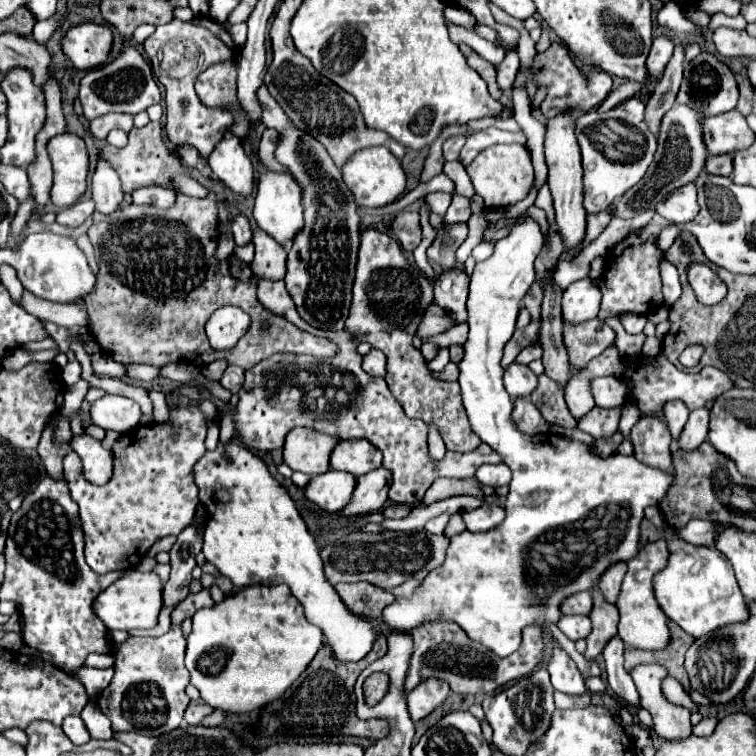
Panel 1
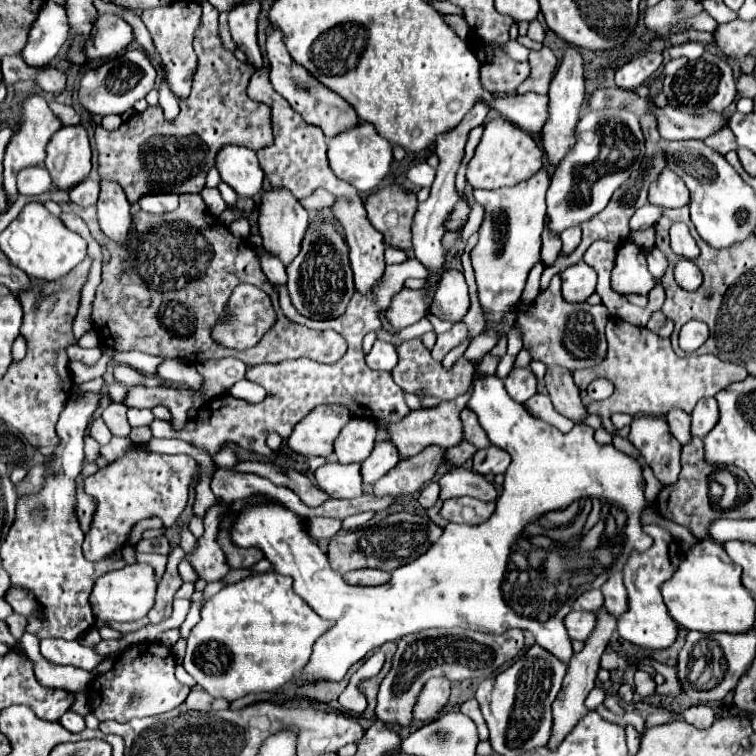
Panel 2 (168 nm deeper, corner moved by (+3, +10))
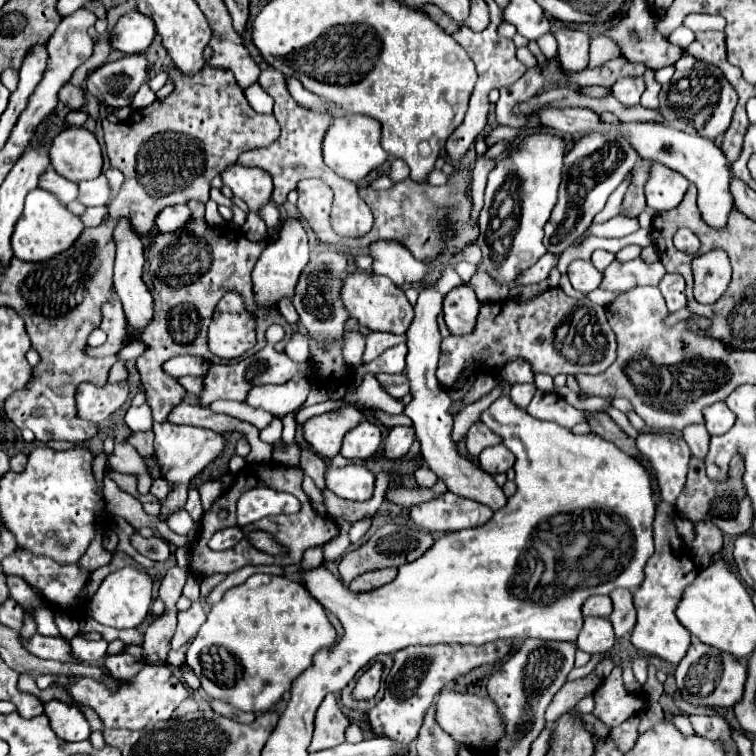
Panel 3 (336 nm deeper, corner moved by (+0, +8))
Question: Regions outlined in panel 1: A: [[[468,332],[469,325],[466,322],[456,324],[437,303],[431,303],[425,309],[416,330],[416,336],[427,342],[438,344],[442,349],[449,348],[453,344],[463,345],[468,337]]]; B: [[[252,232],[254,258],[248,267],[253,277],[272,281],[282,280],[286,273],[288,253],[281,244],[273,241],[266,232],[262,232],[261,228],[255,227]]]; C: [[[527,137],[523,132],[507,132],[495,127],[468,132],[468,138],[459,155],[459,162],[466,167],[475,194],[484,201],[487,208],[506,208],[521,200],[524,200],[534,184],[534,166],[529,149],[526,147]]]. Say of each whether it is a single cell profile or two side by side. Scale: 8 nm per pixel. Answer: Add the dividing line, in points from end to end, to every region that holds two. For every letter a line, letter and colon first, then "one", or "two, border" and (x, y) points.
A: two, border (455, 323), (443, 331), (434, 333), (424, 339)
B: one
C: two, border (525, 145), (516, 142), (489, 145), (466, 167)

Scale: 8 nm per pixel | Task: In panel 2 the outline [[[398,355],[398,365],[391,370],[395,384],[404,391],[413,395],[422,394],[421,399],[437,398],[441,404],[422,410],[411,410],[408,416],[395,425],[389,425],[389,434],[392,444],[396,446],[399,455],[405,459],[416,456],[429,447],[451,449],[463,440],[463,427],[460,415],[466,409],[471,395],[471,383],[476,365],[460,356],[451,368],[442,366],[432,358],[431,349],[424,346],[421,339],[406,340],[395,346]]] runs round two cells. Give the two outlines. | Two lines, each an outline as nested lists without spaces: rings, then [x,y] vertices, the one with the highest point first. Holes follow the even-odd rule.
[[[421,339],[403,341],[395,348],[398,355],[398,365],[391,370],[391,375],[395,384],[405,393],[422,394],[421,399],[437,398],[441,402],[446,402],[466,395],[466,392],[470,391],[476,365],[467,360],[465,356],[460,356],[448,369],[442,366],[442,362],[432,358],[431,349],[426,348]]]
[[[471,391],[466,392],[466,395],[454,398],[454,400],[441,402],[441,404],[432,408],[411,410],[401,422],[389,425],[388,429],[392,444],[396,446],[399,455],[403,455],[405,459],[408,459],[429,447],[440,447],[447,450],[457,446],[463,440],[460,415],[466,409],[470,395]]]

